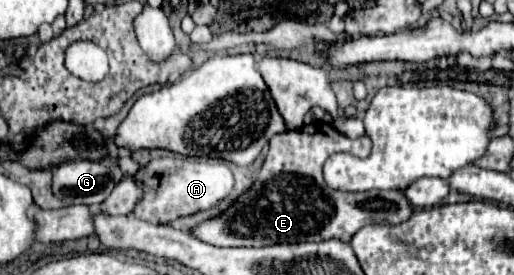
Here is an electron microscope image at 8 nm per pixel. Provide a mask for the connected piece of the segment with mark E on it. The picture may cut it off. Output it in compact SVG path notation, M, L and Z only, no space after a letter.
M314 122L310 126L302 126L296 130L288 130L282 134L276 134L270 140L270 150L264 160L264 166L254 182L254 186L242 194L220 218L202 222L194 228L194 234L212 246L272 246L272 244L298 244L298 242L322 242L322 240L342 240L350 242L352 236L366 224L402 224L406 222L414 208L400 190L368 190L368 192L342 192L332 190L322 176L324 162L338 152L348 152L358 158L370 156L372 142L368 136L362 138L348 138L342 132L338 132L332 124L326 122Z

